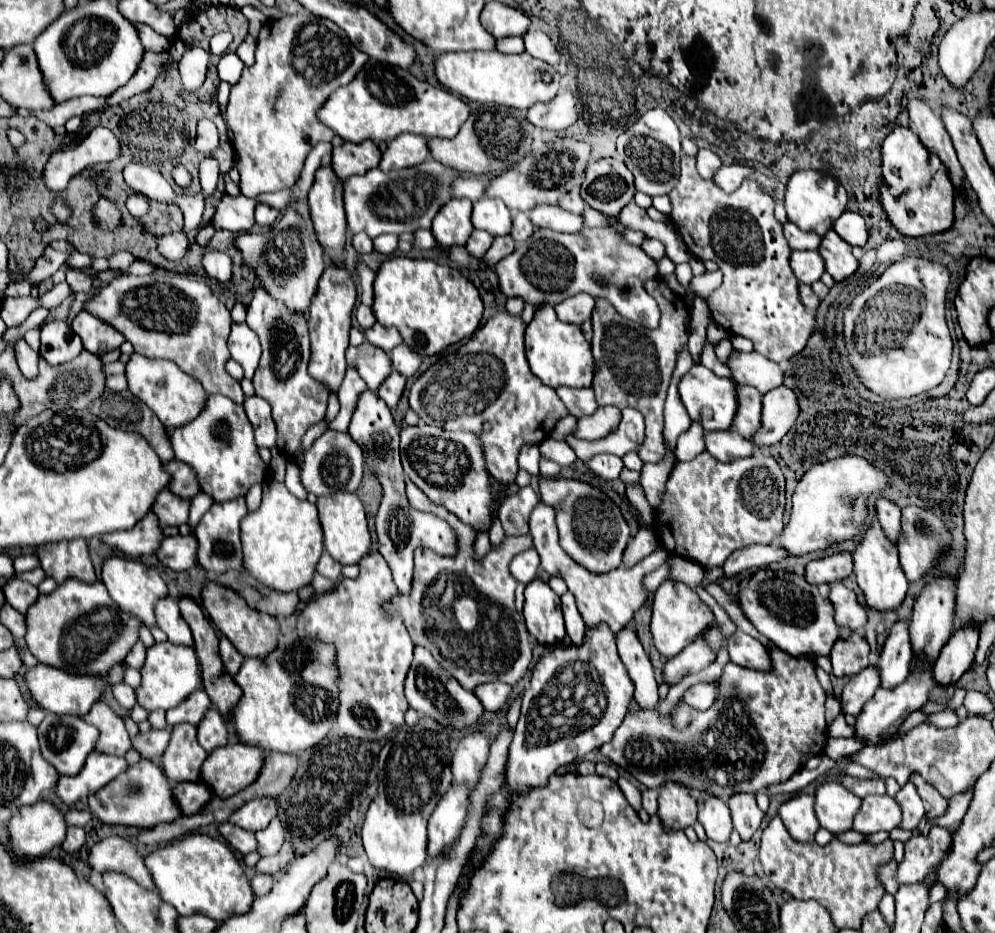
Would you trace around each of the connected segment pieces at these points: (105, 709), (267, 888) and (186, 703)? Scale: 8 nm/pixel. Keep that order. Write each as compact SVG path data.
M103 700L101 704L93 704L93 708L87 712L87 716L83 716L83 720L101 730L95 750L113 756L125 756L131 750L131 738L127 734L123 718L119 718Z
M257 874L257 876L251 880L251 886L253 886L255 896L265 896L265 894L271 892L273 876L269 876L269 874Z
M205 690L193 692L187 700L183 700L183 704L179 704L179 708L167 710L167 724L175 726L181 722L189 722L193 726L199 726L199 722L205 718L209 708L211 708L211 700L205 694Z

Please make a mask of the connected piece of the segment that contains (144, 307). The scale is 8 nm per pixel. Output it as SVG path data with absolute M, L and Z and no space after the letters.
M159 270L149 276L121 276L113 280L111 284L107 284L105 288L101 288L101 292L85 304L85 310L99 316L113 328L117 328L133 344L137 354L145 358L171 356L165 360L173 360L187 374L201 380L203 388L207 388L207 394L223 394L235 400L237 404L243 404L245 394L241 390L239 380L229 376L229 372L225 370L225 364L231 358L229 348L227 348L227 332L231 326L231 314L225 308L225 304L213 296L211 288L203 280L189 278L183 274L159 272Z

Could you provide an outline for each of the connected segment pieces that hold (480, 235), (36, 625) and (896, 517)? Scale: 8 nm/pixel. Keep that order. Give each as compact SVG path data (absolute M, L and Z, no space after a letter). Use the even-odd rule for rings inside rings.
M473 230L469 242L467 242L467 250L471 252L471 256L481 258L493 244L493 236L485 230Z
M67 578L51 594L41 594L27 612L29 652L47 666L63 668L73 674L107 674L111 664L125 660L139 642L141 620L113 606L103 582L87 584L79 578Z
M879 498L877 500L877 516L879 516L879 524L881 524L881 530L885 532L887 540L891 544L897 544L897 538L901 532L901 510L893 502Z

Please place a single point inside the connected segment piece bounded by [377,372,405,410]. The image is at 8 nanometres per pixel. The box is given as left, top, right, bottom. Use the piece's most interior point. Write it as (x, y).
(393, 387)

